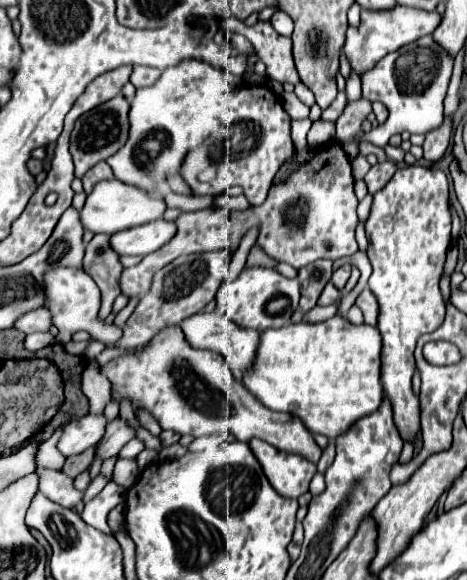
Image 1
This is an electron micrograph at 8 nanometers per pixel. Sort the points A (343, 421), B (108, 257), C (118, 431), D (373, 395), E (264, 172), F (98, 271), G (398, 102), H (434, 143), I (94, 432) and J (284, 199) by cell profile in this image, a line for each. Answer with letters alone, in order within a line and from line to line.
A D
B F
C
E
G
H
I
J

